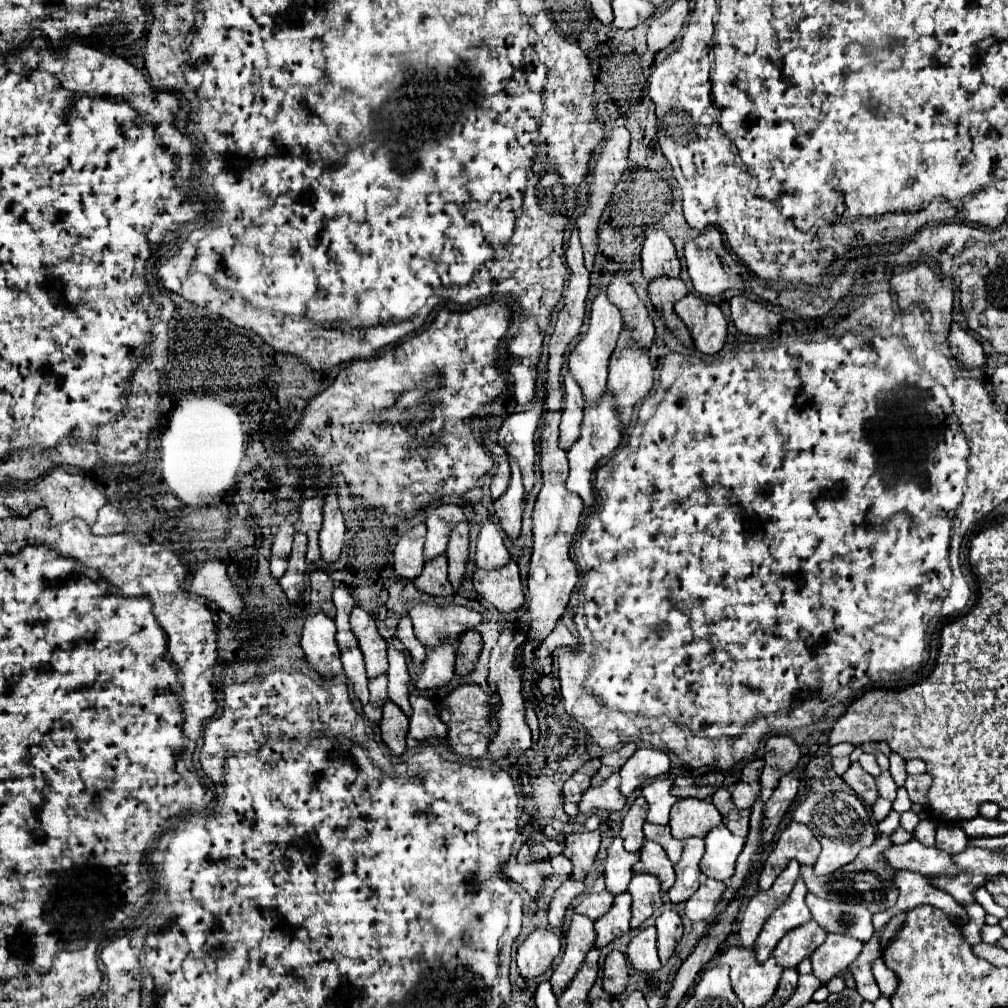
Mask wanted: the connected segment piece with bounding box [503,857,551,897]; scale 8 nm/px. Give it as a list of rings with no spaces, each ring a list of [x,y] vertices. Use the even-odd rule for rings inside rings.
[[[511,857],[511,859],[503,865],[503,873],[505,873],[509,879],[521,883],[531,897],[537,897],[543,879],[551,875],[551,863],[549,863],[549,861],[519,863],[515,857]]]

